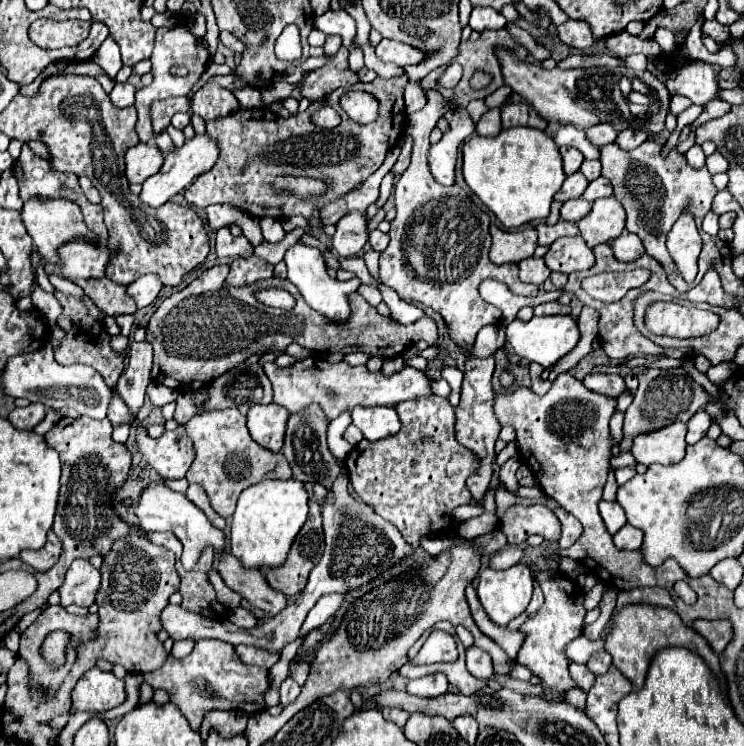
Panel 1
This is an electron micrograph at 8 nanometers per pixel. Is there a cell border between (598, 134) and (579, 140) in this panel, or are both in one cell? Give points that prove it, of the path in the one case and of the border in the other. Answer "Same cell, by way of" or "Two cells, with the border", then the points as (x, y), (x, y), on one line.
Two cells, with the border (586, 130), (586, 134), (588, 135), (589, 141), (591, 141), (591, 143), (593, 143), (593, 145), (598, 148)

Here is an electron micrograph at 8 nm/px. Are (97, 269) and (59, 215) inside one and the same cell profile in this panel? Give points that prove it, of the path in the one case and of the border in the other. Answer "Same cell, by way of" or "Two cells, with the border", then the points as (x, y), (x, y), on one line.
Two cells, with the border (43, 261), (58, 264), (60, 262), (58, 256), (61, 247), (66, 246), (69, 241), (74, 241), (75, 239), (85, 240), (94, 244), (101, 243)

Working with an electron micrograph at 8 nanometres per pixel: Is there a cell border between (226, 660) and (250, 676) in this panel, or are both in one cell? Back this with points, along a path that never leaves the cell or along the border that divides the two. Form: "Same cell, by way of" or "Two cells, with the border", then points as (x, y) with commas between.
Same cell, by way of (231, 665)

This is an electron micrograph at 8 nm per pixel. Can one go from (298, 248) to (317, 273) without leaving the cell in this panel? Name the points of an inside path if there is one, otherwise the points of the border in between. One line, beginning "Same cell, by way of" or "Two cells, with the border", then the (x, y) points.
Same cell, by way of (311, 261)

